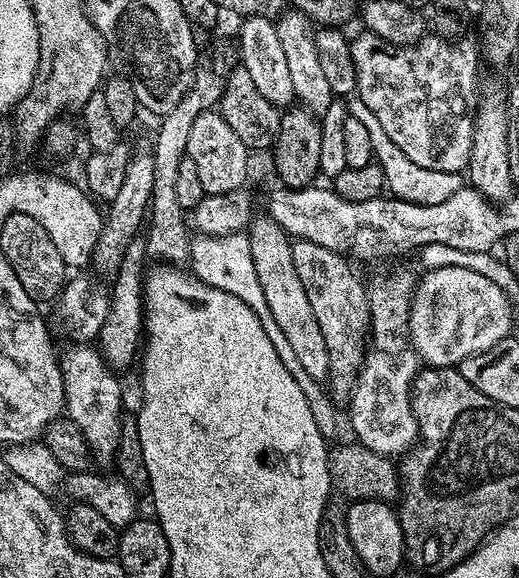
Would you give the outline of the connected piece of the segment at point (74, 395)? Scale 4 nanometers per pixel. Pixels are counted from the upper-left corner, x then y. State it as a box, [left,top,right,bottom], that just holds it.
[60,346,124,465]

